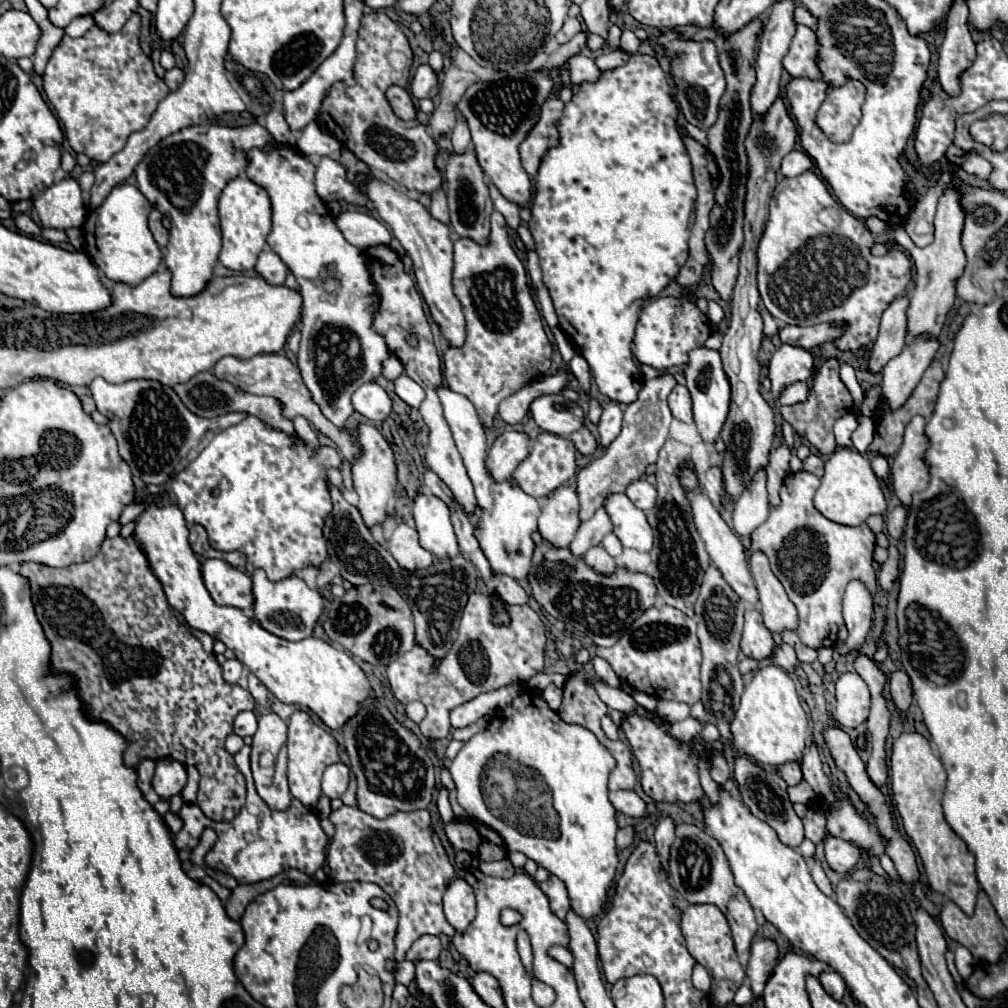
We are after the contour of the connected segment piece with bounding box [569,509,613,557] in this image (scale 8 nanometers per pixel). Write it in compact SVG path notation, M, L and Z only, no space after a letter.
M599 509L589 521L581 523L575 539L571 541L569 545L569 551L575 555L575 557L583 557L587 549L595 547L601 543L601 539L611 533L613 525L611 525L611 519L609 515L605 513L605 509Z

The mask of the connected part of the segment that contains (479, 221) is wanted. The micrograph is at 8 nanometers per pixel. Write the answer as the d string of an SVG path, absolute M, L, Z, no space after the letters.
M467 151L465 155L451 155L447 159L445 167L445 179L447 179L447 201L451 211L451 227L457 233L457 237L469 237L479 245L489 243L489 215L493 211L493 203L489 197L489 187L485 183L485 175L475 159L473 151Z

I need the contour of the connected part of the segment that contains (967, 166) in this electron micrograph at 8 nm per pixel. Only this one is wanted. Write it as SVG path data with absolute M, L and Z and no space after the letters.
M975 153L967 157L967 161L963 163L963 169L969 173L969 175L975 175L979 179L987 179L989 173L991 173L991 163L985 161L985 159L979 159Z

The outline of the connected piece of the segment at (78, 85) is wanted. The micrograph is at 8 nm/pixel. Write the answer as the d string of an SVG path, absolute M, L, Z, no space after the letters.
M135 13L125 23L125 27L113 35L101 31L97 25L91 27L79 39L71 39L65 35L61 43L55 47L55 51L51 53L51 59L43 75L45 93L53 103L57 117L65 125L69 145L77 153L85 153L89 159L97 163L105 163L109 161L109 157L121 151L129 135L141 131L149 123L149 117L153 117L153 113L157 111L157 105L169 95L169 87L165 85L163 79L155 75L151 59L139 47L139 27L141 27L139 15Z

